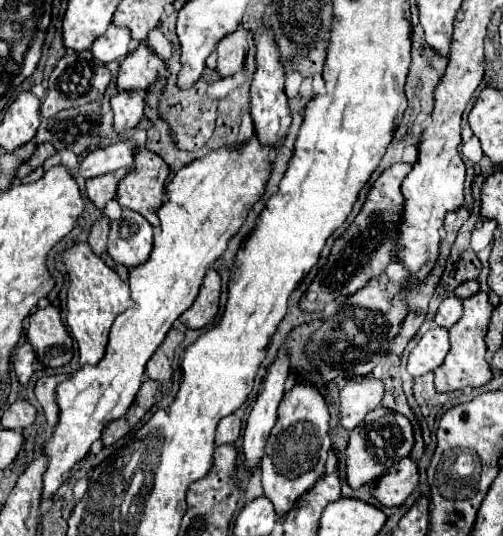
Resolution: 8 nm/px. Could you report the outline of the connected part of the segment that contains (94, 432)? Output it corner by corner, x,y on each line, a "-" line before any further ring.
253,137
249,143
245,143
239,149
225,149
223,147
219,151
207,153
201,159
195,159
191,165
183,167
169,183
169,187
167,187
169,199
157,211
161,227
155,233
151,259
147,261
147,265
139,265
139,269
131,269
131,273
129,273
133,307
129,307
125,313
121,313
115,319
111,333
109,333
109,343
107,343
107,351
105,351
103,361
99,365
85,365
81,371
73,373
71,379
63,381
57,387
57,401
59,401
61,415
59,415
59,425
53,433
53,439
49,443
45,443
49,467
43,475
43,497
55,495
59,491
59,487
63,485
63,475
89,453
89,447
101,437
103,429
111,421
127,415
127,411
133,405
135,395
143,383
143,373
145,373
147,361
159,349
159,345
165,341
169,329
181,317
181,313
185,313
193,305
209,265
213,265
215,259
219,259
223,255
229,239
237,235
237,231
241,229
241,225
247,219
249,209
263,195
265,183
267,183
267,177
271,171
267,157
269,157
269,149
263,147
257,141
257,137

